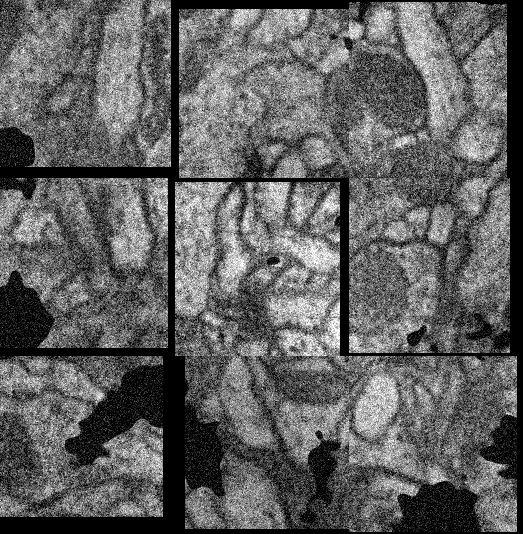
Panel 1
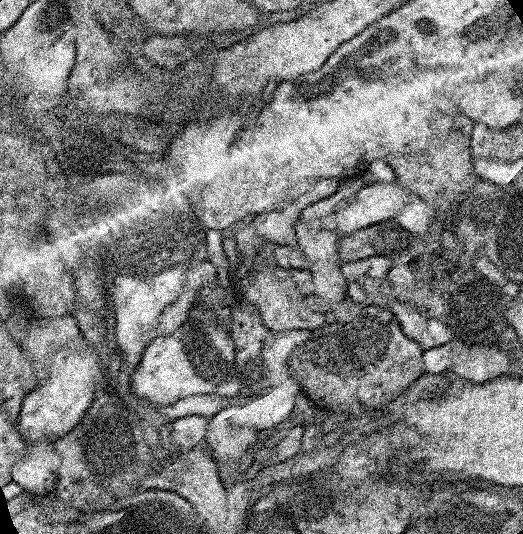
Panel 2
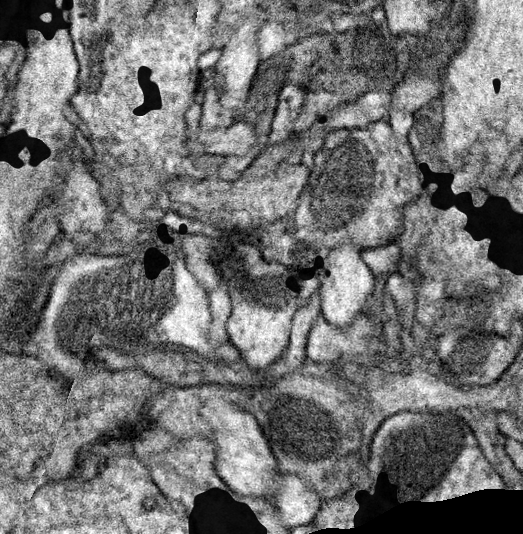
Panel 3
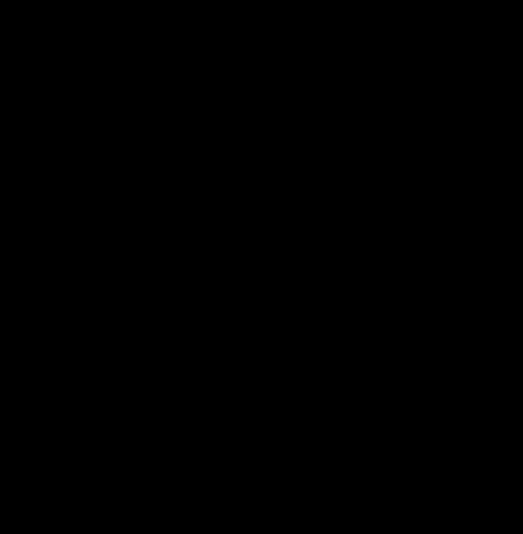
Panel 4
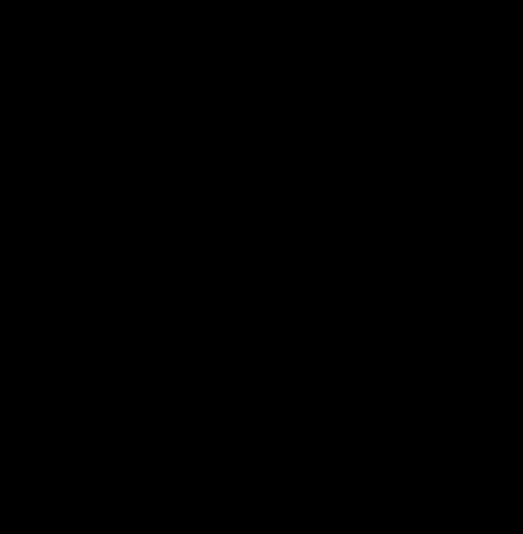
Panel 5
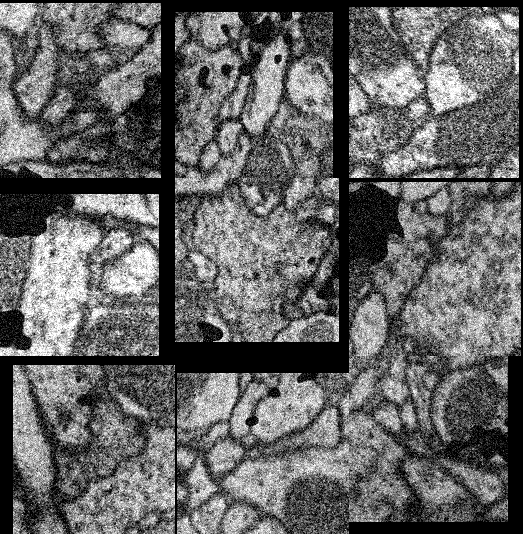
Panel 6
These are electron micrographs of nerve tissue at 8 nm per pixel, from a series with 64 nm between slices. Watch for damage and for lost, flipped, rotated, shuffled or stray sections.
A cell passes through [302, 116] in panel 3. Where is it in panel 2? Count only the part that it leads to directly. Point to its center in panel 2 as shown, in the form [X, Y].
[355, 293]

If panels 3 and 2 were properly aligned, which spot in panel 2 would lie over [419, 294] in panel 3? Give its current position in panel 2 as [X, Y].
[296, 457]

